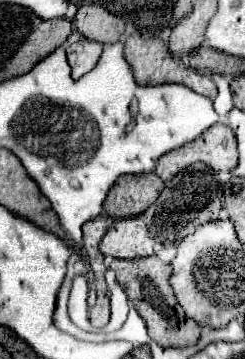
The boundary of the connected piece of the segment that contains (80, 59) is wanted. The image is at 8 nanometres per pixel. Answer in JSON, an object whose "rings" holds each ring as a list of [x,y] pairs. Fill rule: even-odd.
{"rings":[[[79,40],[75,44],[67,44],[67,58],[71,66],[73,80],[79,80],[83,74],[87,74],[91,68],[95,68],[97,60],[101,58],[103,44]]]}

